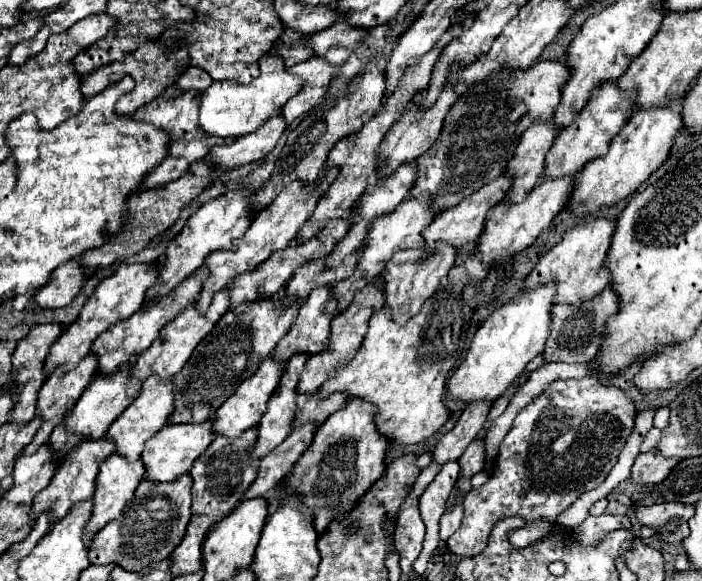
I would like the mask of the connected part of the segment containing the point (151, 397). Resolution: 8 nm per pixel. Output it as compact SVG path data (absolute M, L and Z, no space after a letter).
M151 374L145 382L143 382L143 388L139 392L139 396L135 398L135 402L123 410L123 414L111 424L107 436L117 442L117 450L119 454L127 456L127 460L137 460L143 452L143 444L153 436L157 434L169 420L171 412L175 408L175 384L173 384L173 378L159 378L157 374Z

